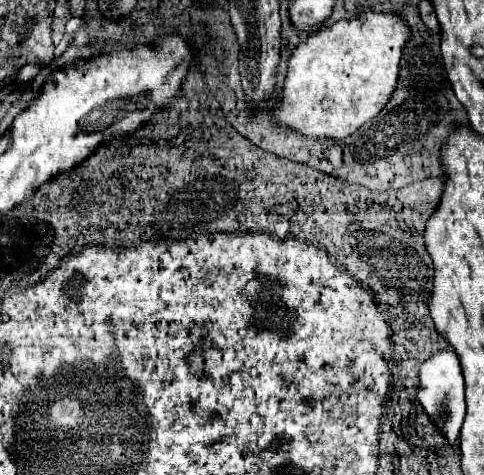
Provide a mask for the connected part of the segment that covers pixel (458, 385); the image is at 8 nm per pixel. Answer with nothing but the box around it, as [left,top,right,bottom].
[418,350,466,444]

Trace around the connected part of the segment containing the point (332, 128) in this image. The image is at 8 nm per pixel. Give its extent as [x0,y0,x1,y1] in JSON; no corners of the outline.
[272,12,412,138]

